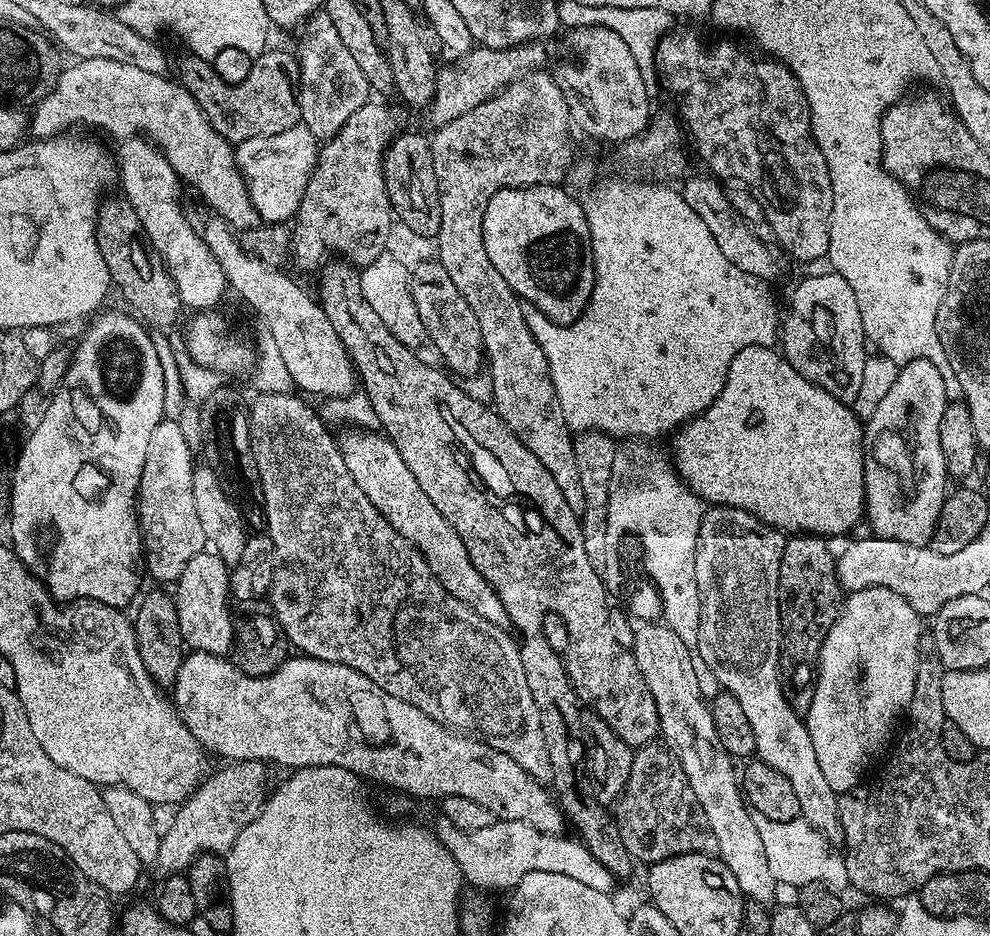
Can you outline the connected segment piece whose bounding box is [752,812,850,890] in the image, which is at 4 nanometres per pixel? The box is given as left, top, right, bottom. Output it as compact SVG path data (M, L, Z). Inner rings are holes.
M752 812L752 817L754 826L758 826L758 835L762 837L762 850L766 850L770 874L774 874L777 884L790 882L799 886L820 882L833 890L849 887L843 855L839 851L832 852L833 845L814 826L810 826L802 818L790 822L770 822L770 818L762 818L762 814L757 812Z

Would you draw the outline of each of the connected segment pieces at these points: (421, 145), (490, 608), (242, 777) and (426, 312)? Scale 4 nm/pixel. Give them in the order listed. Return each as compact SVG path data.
M401 131L384 152L384 185L397 221L400 220L416 236L434 238L442 226L442 206L438 194L438 178L434 178L434 158L427 135Z
M354 428L345 432L348 433L338 440L340 452L347 470L366 494L366 498L369 498L387 521L426 558L431 572L452 597L470 606L476 614L486 618L486 622L507 625L509 618L506 606L498 598L492 584L486 582L482 574L475 569L462 538L458 536L454 526L450 526L450 522L446 522L446 518L435 509L434 502L423 493L422 486L407 469L406 462L392 440L374 430Z
M238 760L228 762L216 773L205 779L204 783L175 809L176 817L172 820L169 828L163 829L160 838L160 849L158 858L154 865L155 871L160 871L161 877L174 876L183 873L188 865L201 854L226 854L234 846L238 834L264 809L264 802L269 795L268 772L263 763L258 760Z
M436 258L424 260L417 268L411 269L410 283L414 306L418 310L418 318L422 318L427 343L436 347L437 354L445 360L443 363L449 369L457 368L460 372L476 372L479 368L481 371L486 353L482 334L478 330L478 318L474 318L474 310L470 310L458 286L454 286L446 266L442 266Z

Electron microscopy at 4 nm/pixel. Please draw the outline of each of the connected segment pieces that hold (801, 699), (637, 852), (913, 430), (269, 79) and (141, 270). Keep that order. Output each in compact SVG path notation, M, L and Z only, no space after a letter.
M796 534L785 543L780 563L780 681L784 684L790 706L795 712L807 713L812 701L812 687L820 662L822 642L830 626L840 617L842 589L836 580L836 556L821 537Z
M660 742L635 749L630 778L614 805L614 819L622 834L622 846L626 846L633 861L641 860L644 866L682 854L697 852L715 856L718 853L718 838L714 838L706 814L696 805L684 771L672 755L672 749Z
M911 360L899 369L897 377L890 392L886 394L882 402L878 403L876 411L872 417L866 420L864 429L864 511L866 513L866 524L873 533L887 540L897 540L903 544L927 545L932 539L932 531L938 522L938 514L944 505L944 497L949 491L950 477L946 458L942 454L942 442L938 438L938 430L942 426L942 414L946 406L950 403L950 397L946 394L946 382L942 382L942 374L938 374L938 368L929 360Z
M271 47L252 61L245 78L238 83L222 82L211 61L206 61L192 53L184 55L177 74L179 83L199 104L207 120L229 143L237 144L254 137L270 137L272 134L292 129L299 125L300 108L295 83L290 76L298 74L297 57Z
M105 199L101 203L100 212L96 216L96 241L98 250L102 250L104 271L111 283L113 280L120 287L121 294L128 299L127 307L153 329L170 327L182 313L180 291L174 286L171 274L164 267L164 259L148 241L142 218L138 218L134 206L130 206L128 200Z

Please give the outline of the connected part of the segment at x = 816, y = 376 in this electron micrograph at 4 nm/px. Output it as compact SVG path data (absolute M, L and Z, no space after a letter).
M835 270L808 276L792 292L788 317L782 320L782 354L810 382L834 394L852 406L861 387L863 364L866 359L866 337L862 314L858 314L858 298L850 290L850 282Z

